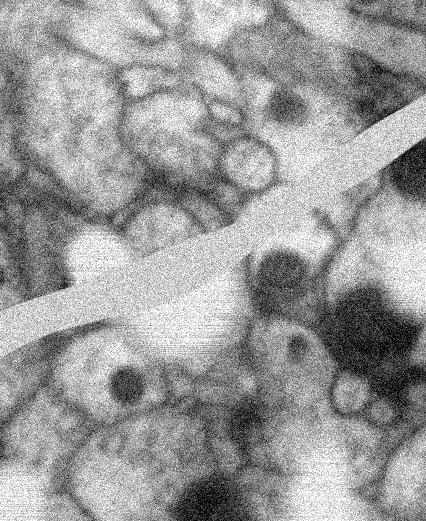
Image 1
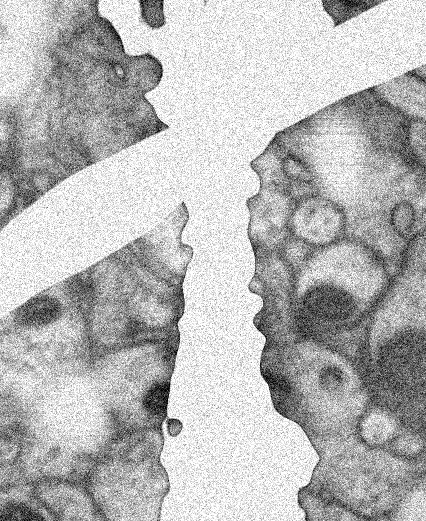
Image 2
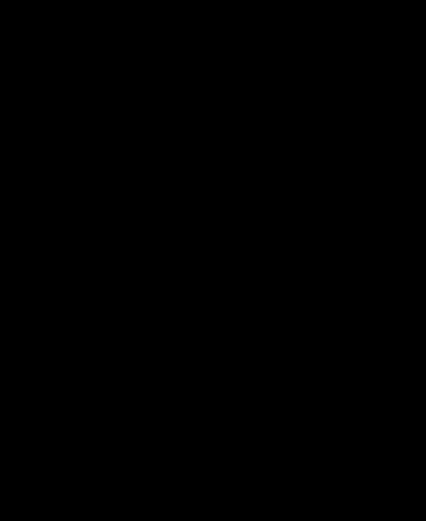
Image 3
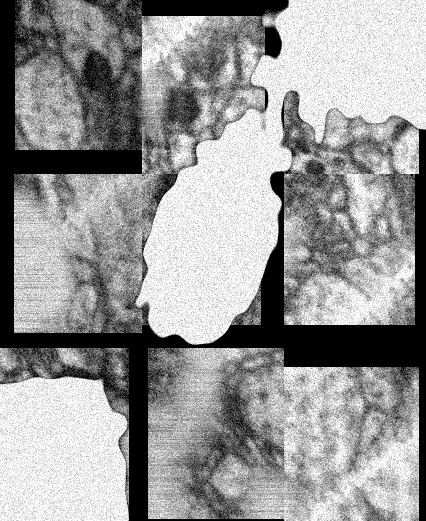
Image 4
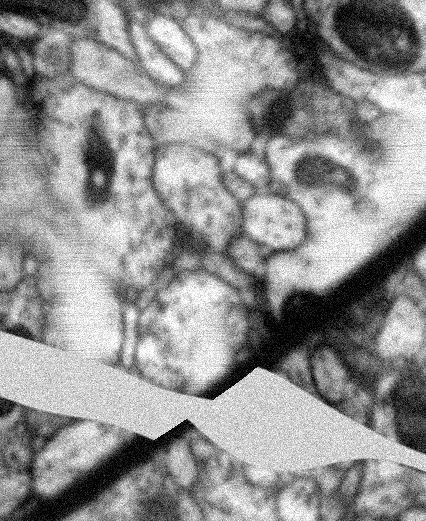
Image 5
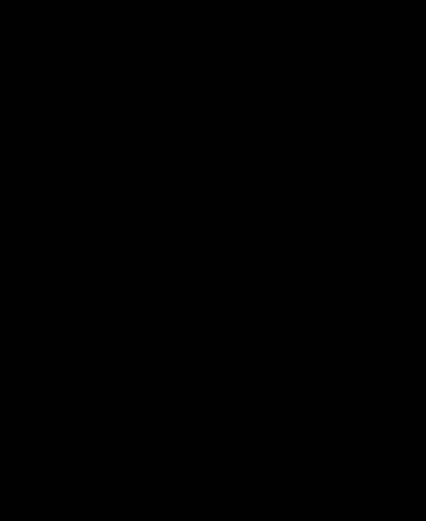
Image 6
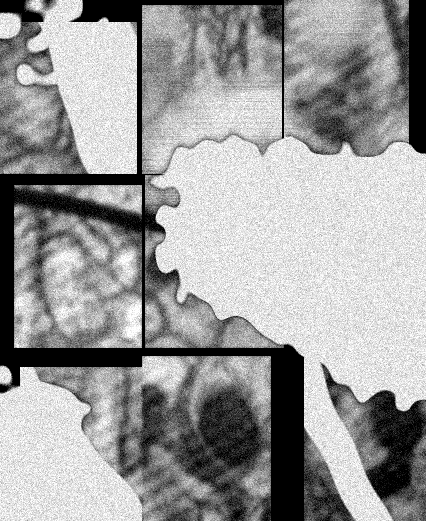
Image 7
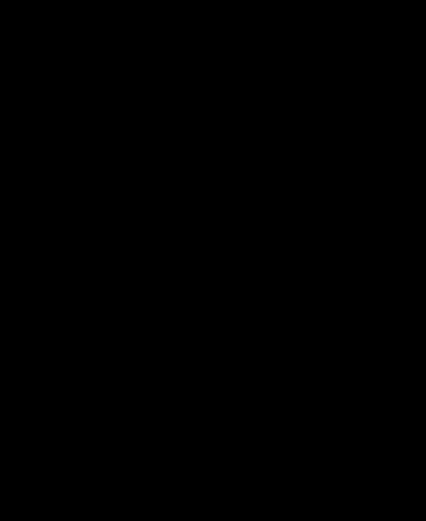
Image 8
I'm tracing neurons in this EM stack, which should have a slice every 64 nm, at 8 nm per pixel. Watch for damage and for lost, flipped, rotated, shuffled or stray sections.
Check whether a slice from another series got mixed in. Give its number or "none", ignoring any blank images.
4

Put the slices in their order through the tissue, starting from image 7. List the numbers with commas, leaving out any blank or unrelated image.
7, 5, 1, 2

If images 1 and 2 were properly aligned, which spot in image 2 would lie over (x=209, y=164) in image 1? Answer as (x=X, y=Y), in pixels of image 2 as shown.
(x=277, y=220)

